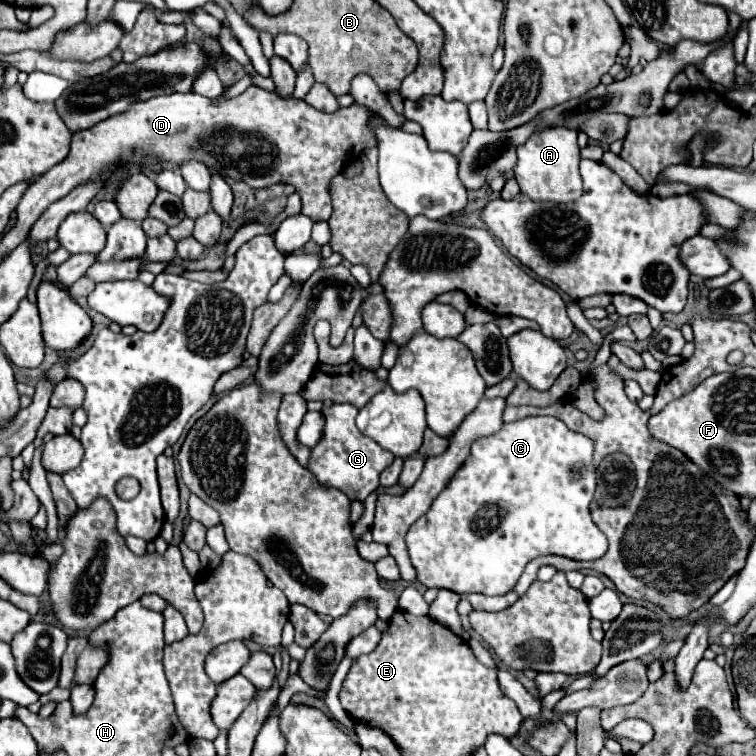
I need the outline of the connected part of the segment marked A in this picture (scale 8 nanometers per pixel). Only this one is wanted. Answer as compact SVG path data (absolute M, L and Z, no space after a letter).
M549 127L537 135L531 135L525 145L517 149L515 179L521 193L533 201L553 201L553 203L573 203L583 195L581 175L579 175L579 145L577 131L567 127Z

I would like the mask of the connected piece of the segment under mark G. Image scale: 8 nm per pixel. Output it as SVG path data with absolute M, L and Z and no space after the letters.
M347 403L325 407L323 409L323 415L325 415L323 437L317 443L317 447L311 449L311 459L309 459L309 471L313 471L317 481L323 485L341 489L351 501L353 499L363 501L369 493L373 493L379 487L381 471L389 467L395 459L393 453L381 449L373 439L359 433L359 429L355 427L357 413L359 409Z

